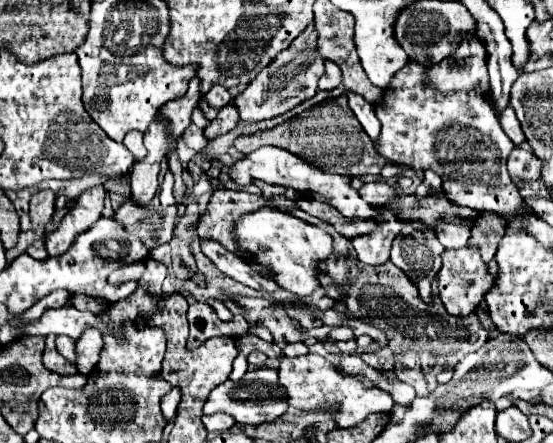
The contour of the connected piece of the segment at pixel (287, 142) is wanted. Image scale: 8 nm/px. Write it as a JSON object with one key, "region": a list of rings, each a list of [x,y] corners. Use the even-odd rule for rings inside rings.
{"region":[[[340,95],[334,101],[320,103],[302,115],[278,125],[270,131],[260,131],[250,137],[238,137],[236,149],[240,153],[252,153],[254,149],[262,145],[274,145],[280,149],[286,149],[290,153],[296,153],[298,157],[306,157],[308,163],[314,163],[322,171],[334,171],[348,177],[356,175],[378,175],[384,167],[384,159],[374,149],[370,137],[360,127],[354,113],[348,109],[346,97]]]}

